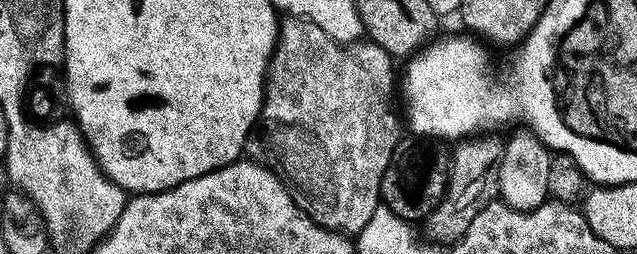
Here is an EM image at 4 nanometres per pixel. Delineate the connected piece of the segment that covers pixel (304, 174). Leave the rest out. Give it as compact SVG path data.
M287 17L279 24L279 38L275 41L275 51L271 55L271 64L267 66L267 81L263 85L263 109L261 112L261 131L263 127L263 139L267 142L267 155L271 158L270 170L274 171L279 182L286 187L291 199L306 215L318 225L330 231L337 231L348 237L358 236L360 231L369 225L373 213L381 206L379 194L379 182L385 173L387 164L392 162L391 150L399 143L399 119L391 108L391 90L397 87L397 71L393 57L385 49L370 41L356 41L346 47L330 39L317 25L313 25L307 19Z

